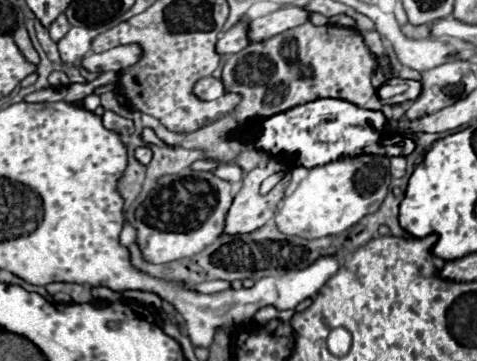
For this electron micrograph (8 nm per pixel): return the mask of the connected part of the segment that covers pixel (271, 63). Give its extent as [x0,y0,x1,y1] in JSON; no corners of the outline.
[223,20,377,126]

